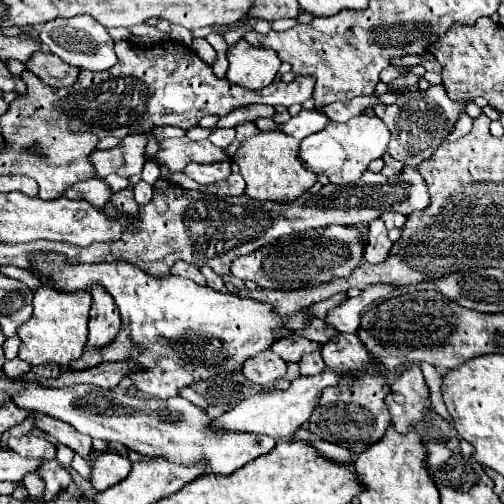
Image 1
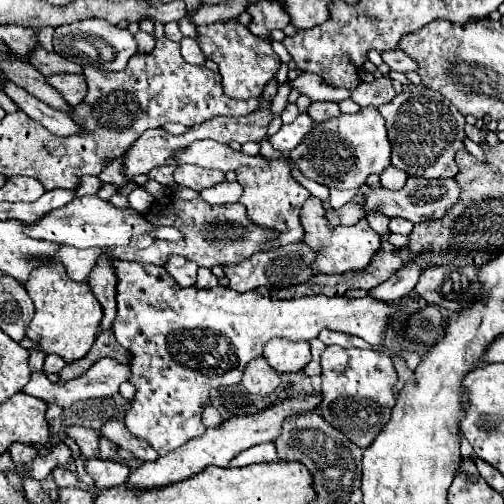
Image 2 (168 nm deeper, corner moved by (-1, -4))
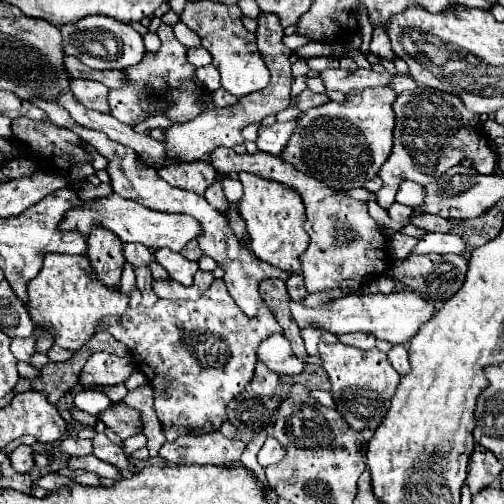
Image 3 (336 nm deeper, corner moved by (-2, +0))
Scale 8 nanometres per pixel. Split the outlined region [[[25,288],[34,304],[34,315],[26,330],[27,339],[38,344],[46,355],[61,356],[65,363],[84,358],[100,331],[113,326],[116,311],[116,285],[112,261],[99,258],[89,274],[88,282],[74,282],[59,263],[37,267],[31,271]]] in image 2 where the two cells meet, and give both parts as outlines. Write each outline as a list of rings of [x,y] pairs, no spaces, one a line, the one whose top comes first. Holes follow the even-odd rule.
[[[105,255],[99,258],[95,268],[92,268],[87,282],[93,291],[95,299],[101,304],[103,316],[100,322],[100,331],[109,331],[113,326],[116,311],[116,285],[117,278],[114,274],[112,261]]]
[[[59,263],[37,267],[31,271],[25,288],[34,304],[34,315],[26,330],[27,339],[38,344],[46,355],[61,356],[65,363],[84,358],[100,333],[103,316],[87,282],[74,282]]]

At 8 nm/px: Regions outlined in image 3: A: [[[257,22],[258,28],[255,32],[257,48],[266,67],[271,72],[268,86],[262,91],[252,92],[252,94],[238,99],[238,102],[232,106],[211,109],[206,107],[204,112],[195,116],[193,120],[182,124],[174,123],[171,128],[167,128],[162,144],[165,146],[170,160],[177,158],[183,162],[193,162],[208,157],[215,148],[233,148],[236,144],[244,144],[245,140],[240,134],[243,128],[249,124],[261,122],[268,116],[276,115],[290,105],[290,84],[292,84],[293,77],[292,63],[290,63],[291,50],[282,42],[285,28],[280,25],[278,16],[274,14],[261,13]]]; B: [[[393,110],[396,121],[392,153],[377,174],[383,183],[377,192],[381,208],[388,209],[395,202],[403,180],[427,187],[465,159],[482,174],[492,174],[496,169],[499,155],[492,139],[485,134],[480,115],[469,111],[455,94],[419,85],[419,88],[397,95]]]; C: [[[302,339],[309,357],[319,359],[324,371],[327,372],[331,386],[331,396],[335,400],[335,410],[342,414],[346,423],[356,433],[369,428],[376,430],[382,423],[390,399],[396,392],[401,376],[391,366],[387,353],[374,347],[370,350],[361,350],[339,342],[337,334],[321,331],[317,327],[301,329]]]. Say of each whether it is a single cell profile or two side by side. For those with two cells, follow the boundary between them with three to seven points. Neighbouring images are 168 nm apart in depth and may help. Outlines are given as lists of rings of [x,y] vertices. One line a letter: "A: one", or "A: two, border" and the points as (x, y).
A: one
B: one
C: two, border (338, 341), (334, 343), (322, 342), (317, 347), (319, 358)

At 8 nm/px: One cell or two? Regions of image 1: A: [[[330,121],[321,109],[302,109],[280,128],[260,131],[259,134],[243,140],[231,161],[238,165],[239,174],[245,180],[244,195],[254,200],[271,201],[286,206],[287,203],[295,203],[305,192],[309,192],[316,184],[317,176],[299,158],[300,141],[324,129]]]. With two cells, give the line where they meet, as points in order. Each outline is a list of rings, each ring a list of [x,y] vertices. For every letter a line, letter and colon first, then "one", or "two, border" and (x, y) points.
A: two, border (280, 128), (285, 134), (291, 135), (299, 141)

